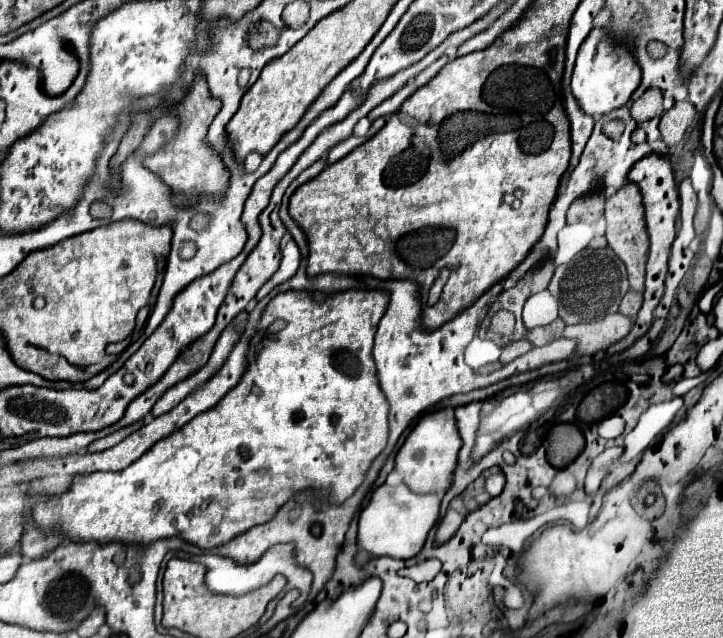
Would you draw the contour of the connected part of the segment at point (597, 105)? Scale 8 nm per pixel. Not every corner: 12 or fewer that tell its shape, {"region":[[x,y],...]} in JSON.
{"region":[[594,27],[572,93],[592,117],[626,105],[642,81],[632,47]]}

